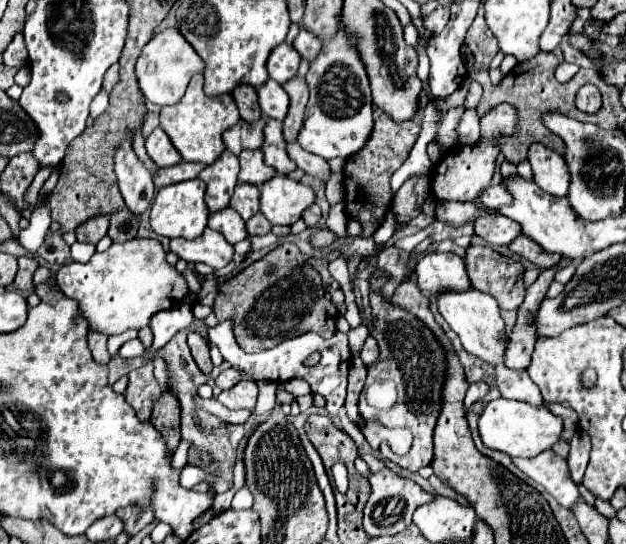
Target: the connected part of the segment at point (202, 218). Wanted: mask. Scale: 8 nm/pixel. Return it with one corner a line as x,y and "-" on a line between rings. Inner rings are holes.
193,179
193,181
183,181
183,183
173,183
167,185
163,189
157,191
155,203
151,207
151,227
157,235
165,235
165,237
181,237
183,239
195,239
199,237
205,227
207,227
207,219
209,219
209,209
203,201
205,197
205,183
201,179
-
187,233
193,233
187,237

